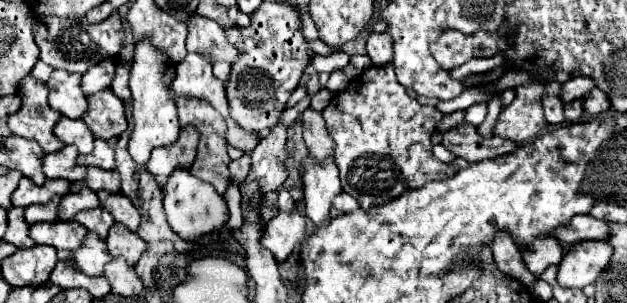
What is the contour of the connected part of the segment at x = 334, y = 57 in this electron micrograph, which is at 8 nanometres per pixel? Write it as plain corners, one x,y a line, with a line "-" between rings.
313,54
311,58
311,66
317,70
317,72
333,72
333,70
339,70
341,66
345,66
343,62
343,54
331,54
331,56
321,56
321,54

